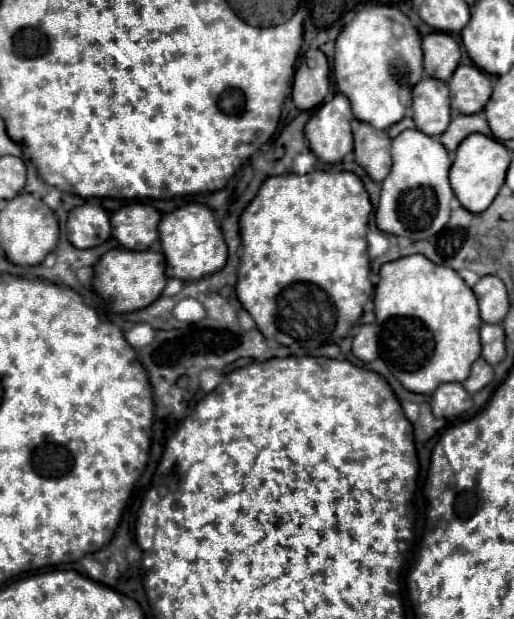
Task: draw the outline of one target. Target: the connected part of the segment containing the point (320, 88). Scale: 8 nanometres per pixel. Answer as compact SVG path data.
M318 49L306 51L294 77L292 89L294 105L300 111L316 109L328 95L328 85L330 85L330 67L324 53Z

